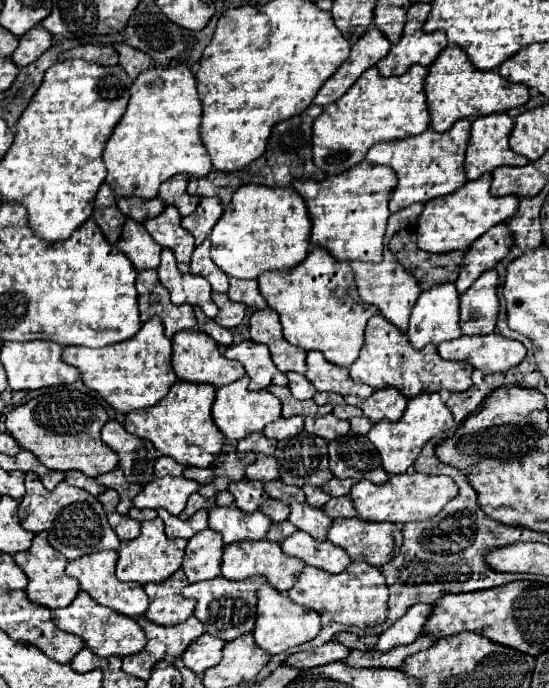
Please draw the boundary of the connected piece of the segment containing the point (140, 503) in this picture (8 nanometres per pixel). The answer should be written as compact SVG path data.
M163 476L151 480L133 500L137 508L165 508L169 514L179 516L193 492L201 488L199 482L187 480L183 476Z

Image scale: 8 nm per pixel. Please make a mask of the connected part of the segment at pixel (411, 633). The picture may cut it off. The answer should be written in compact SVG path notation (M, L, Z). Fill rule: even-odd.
M421 604L411 606L403 618L399 618L391 628L387 628L379 636L375 650L389 652L395 646L415 642L415 638L423 632L423 626L425 626L431 612L433 612L433 606L421 606Z

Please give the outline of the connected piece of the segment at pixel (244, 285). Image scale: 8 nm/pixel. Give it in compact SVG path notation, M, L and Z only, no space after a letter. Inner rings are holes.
M231 278L229 280L229 292L227 296L233 302L243 302L249 308L263 308L265 300L259 292L257 280L239 280L239 278Z

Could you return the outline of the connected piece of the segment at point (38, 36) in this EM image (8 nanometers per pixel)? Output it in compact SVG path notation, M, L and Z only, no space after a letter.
M35 26L19 38L19 46L11 54L11 60L17 62L19 68L29 66L51 46L51 40L53 40L53 36L47 30L43 30L41 26Z

